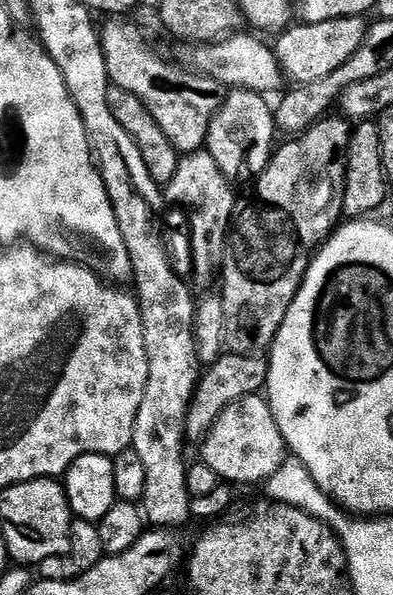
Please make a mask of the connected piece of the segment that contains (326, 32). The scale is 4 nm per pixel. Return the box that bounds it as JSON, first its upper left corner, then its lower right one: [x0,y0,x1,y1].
[272,16,367,85]

